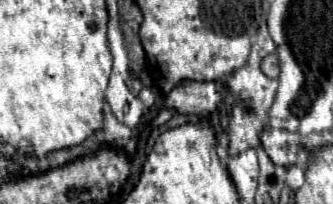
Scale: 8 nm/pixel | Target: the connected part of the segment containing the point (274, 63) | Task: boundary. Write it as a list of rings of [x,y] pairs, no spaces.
[[[275,53],[267,55],[267,57],[261,61],[261,71],[263,71],[267,77],[271,77],[271,79],[275,79],[275,77],[279,75],[279,59],[277,59]]]

